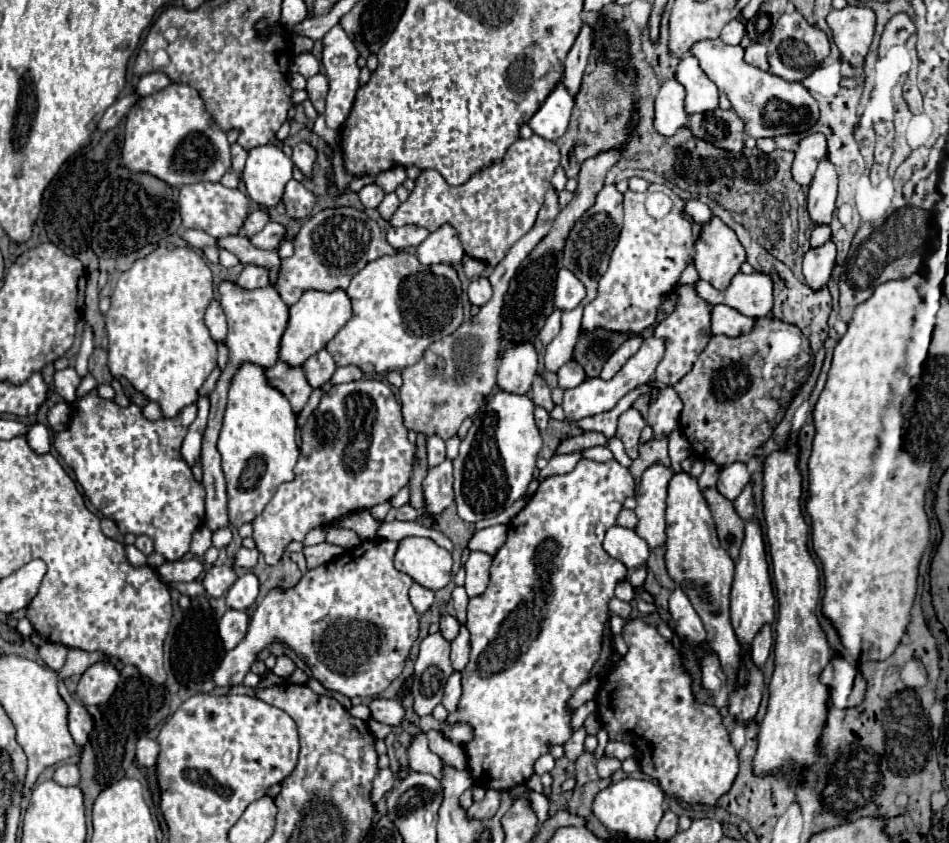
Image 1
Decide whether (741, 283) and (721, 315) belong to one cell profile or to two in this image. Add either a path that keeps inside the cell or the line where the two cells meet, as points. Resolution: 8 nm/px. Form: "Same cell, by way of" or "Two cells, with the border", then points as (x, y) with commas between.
Two cells, with the border (712, 308), (718, 304), (723, 304), (738, 310), (740, 314), (757, 319)

